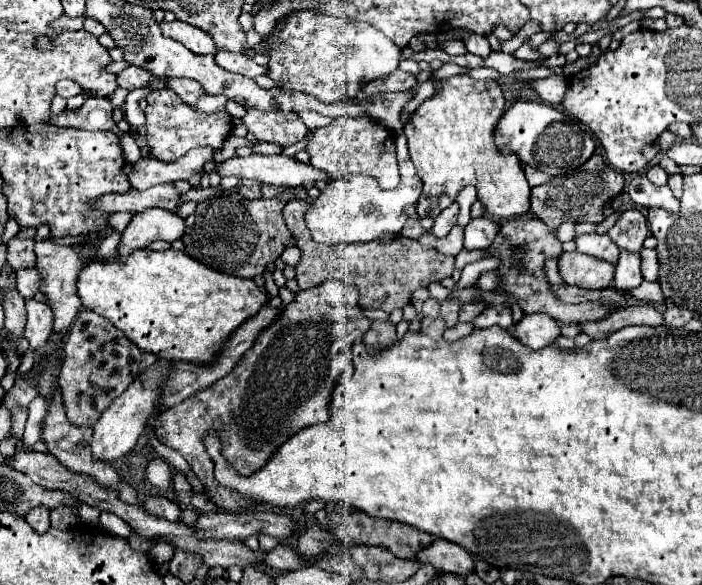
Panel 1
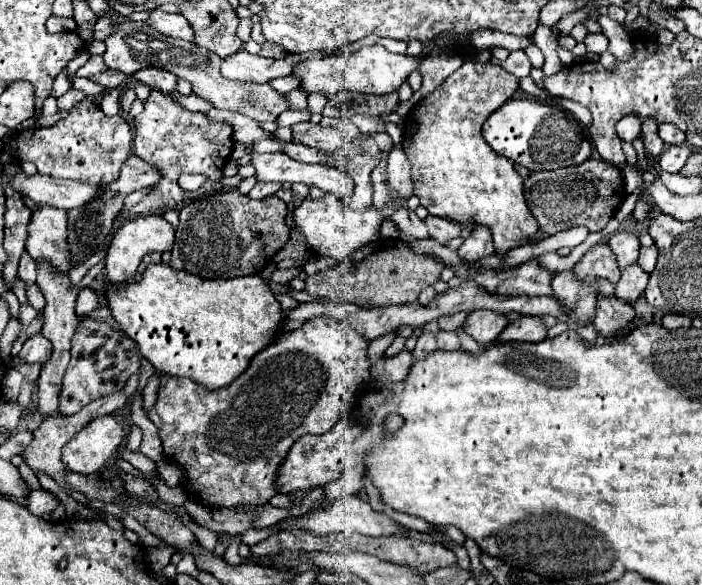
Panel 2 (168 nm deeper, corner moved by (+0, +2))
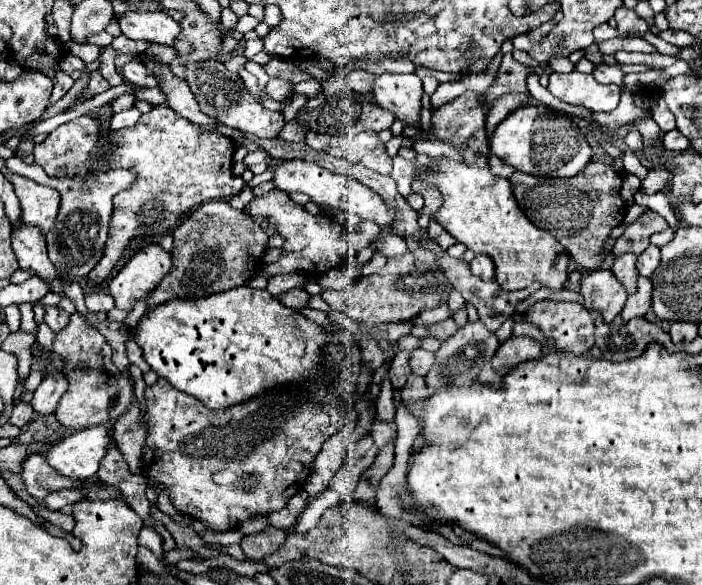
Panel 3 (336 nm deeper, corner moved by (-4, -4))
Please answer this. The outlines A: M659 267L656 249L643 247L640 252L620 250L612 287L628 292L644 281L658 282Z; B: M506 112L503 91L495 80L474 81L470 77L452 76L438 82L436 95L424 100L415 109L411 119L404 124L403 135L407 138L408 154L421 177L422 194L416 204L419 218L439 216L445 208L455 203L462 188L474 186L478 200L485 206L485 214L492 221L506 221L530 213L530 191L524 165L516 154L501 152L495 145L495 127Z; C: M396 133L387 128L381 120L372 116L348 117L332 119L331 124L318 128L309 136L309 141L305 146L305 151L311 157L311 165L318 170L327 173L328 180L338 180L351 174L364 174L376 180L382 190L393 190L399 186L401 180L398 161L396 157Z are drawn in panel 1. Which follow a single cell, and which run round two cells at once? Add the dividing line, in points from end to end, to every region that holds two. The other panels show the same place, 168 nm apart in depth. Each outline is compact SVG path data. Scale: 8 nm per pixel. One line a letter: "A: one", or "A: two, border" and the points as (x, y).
A: two, border (640, 252), (639, 267), (644, 280)
B: one
C: one

